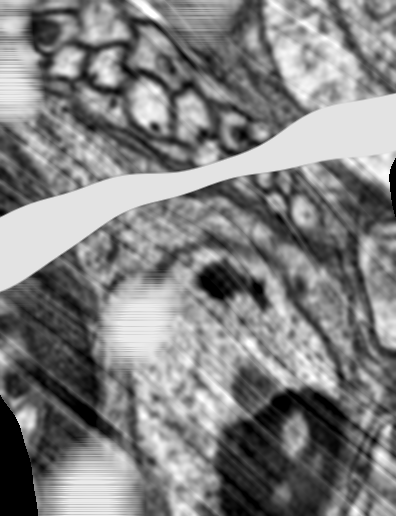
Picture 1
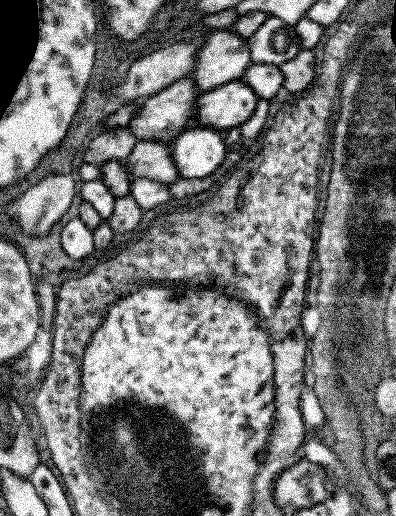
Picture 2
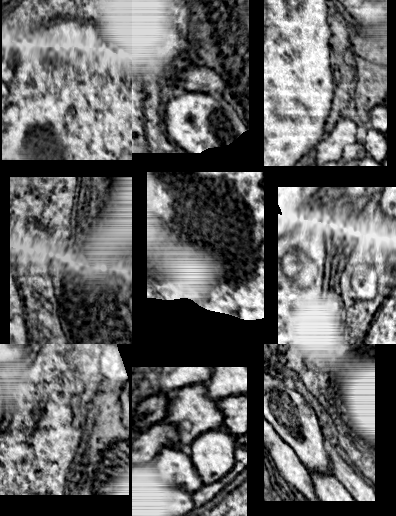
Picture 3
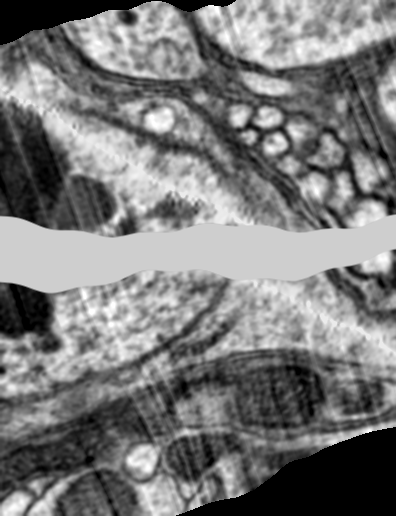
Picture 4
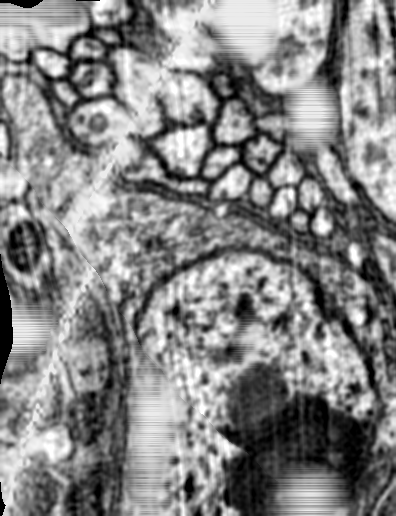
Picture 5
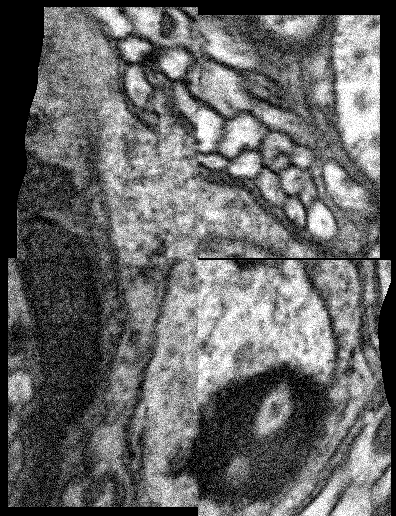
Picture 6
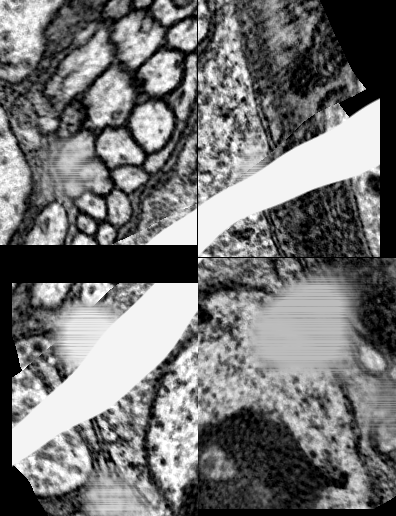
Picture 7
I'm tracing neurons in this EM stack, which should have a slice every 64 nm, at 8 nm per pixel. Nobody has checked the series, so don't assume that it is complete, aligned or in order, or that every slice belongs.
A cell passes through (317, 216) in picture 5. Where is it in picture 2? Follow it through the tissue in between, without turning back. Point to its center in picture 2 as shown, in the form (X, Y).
(76, 241)

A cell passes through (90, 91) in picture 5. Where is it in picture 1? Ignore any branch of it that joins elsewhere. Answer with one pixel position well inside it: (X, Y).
(51, 31)

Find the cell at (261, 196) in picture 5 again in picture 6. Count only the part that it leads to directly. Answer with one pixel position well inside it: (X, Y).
(269, 183)

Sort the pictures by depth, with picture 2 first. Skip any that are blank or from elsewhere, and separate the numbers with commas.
2, 7, 6, 1, 3, 4, 5

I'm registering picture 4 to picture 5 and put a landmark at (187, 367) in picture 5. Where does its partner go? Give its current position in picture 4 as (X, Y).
(124, 310)

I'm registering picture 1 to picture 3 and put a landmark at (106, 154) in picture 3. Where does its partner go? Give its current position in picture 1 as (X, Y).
(184, 393)

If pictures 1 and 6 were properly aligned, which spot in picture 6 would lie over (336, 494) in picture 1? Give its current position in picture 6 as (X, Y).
(300, 486)

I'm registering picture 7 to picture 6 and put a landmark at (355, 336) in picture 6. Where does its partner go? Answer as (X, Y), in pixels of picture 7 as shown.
(123, 470)

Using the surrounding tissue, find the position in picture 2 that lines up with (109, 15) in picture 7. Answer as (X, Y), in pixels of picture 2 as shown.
(221, 19)

